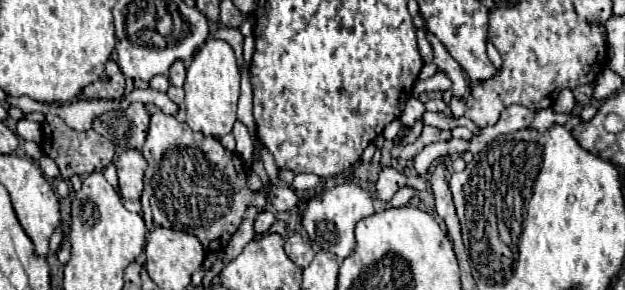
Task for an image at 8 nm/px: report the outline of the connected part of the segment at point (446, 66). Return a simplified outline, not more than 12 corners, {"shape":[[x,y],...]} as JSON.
{"shape":[[427,31],[433,61],[419,79],[443,71],[453,81],[453,97],[461,99],[467,81],[461,65],[447,53],[443,43]]}

